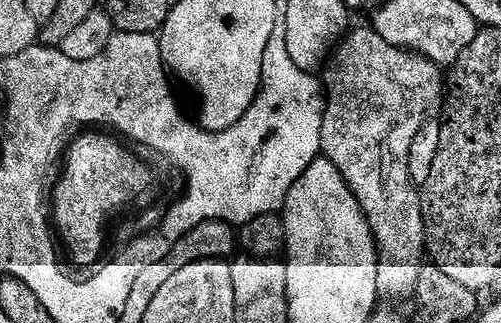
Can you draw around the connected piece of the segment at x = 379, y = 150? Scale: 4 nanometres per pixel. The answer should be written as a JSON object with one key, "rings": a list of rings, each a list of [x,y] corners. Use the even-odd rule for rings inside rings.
{"rings":[[[368,26],[349,31],[322,72],[326,103],[320,151],[323,159],[338,166],[366,214],[376,240],[376,291],[388,302],[415,297],[426,260],[420,193],[411,180],[410,146],[418,132],[441,115],[446,76],[440,72],[441,67],[425,56],[390,46]]]}

